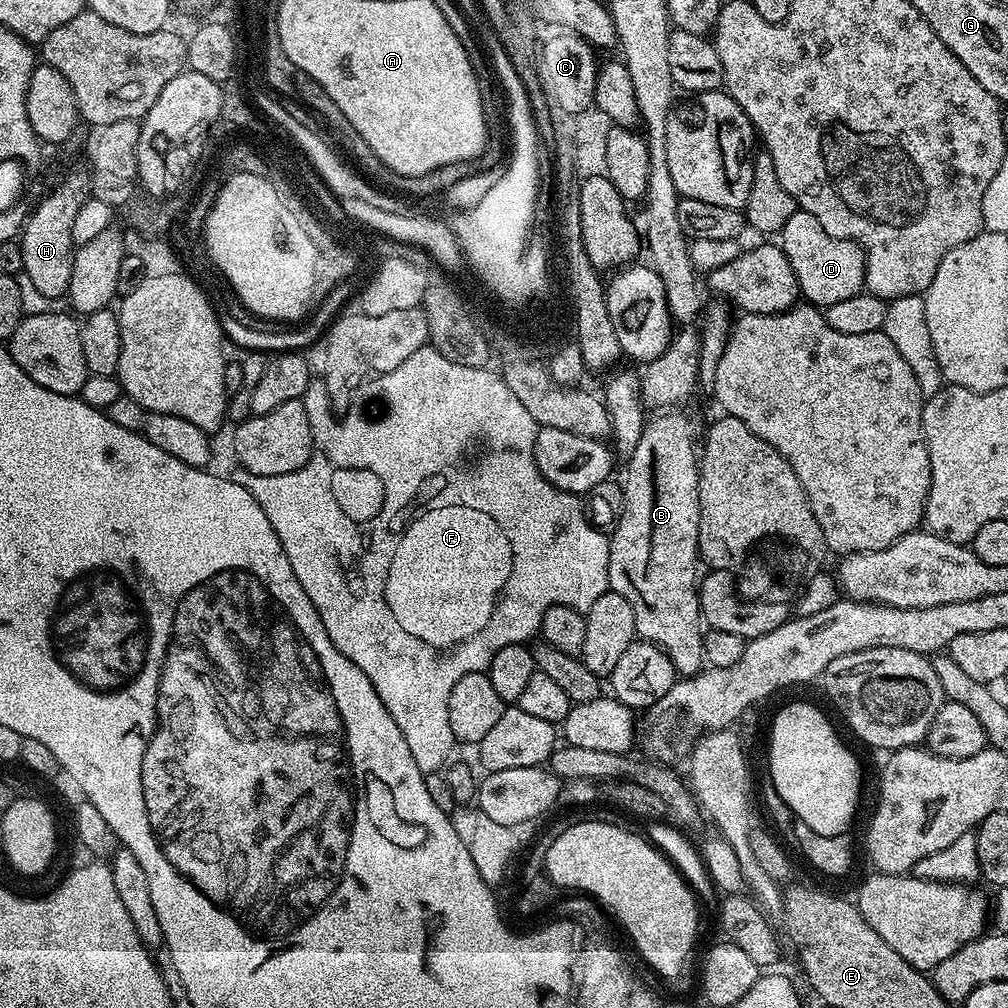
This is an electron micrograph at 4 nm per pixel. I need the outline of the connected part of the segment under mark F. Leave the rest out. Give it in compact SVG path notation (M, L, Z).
M425 346L414 350L414 354L410 354L410 358L406 358L406 362L402 362L402 366L397 366L394 370L390 370L386 374L367 381L366 387L363 389L363 392L365 391L364 400L358 401L357 404L355 401L341 415L345 415L341 420L336 417L339 415L332 407L332 400L328 397L328 390L324 385L323 379L313 379L302 397L306 418L310 418L310 430L312 431L312 453L306 462L306 466L302 466L290 474L274 474L273 476L251 476L249 472L239 466L233 467L233 472L230 472L230 479L238 486L250 490L254 502L258 502L258 506L262 506L262 510L266 513L266 518L270 518L270 526L274 526L274 534L278 534L278 542L282 542L282 550L286 554L286 558L290 558L290 566L294 566L294 578L298 578L298 582L302 582L302 590L306 590L306 598L310 598L310 602L314 602L314 606L318 610L318 618L322 618L322 626L326 626L326 634L330 634L330 642L334 642L336 649L346 658L350 658L350 662L354 662L354 666L358 666L358 670L362 670L362 674L366 674L366 678L370 678L378 698L382 698L382 706L386 706L386 710L390 710L390 718L394 718L394 722L398 722L398 730L402 730L402 738L406 738L406 746L410 746L413 750L420 750L420 748L448 748L450 746L453 747L457 743L454 734L450 730L450 690L454 690L454 682L458 682L458 678L462 678L471 672L487 673L494 654L498 654L498 650L502 646L528 644L533 639L531 636L537 635L540 632L540 623L546 614L546 610L550 610L550 606L561 604L586 614L590 610L590 606L594 606L594 602L598 602L598 598L602 598L602 594L609 591L609 537L601 529L596 528L589 522L585 501L577 493L559 492L553 484L546 482L546 478L542 478L542 474L534 462L533 442L535 440L537 422L530 414L524 412L522 404L518 402L517 395L510 391L505 391L502 393L504 395L502 397L498 393L500 376L497 371L496 373L492 371L491 367L471 368L470 366L462 366L458 362L450 362L450 358L446 358L438 349Z

